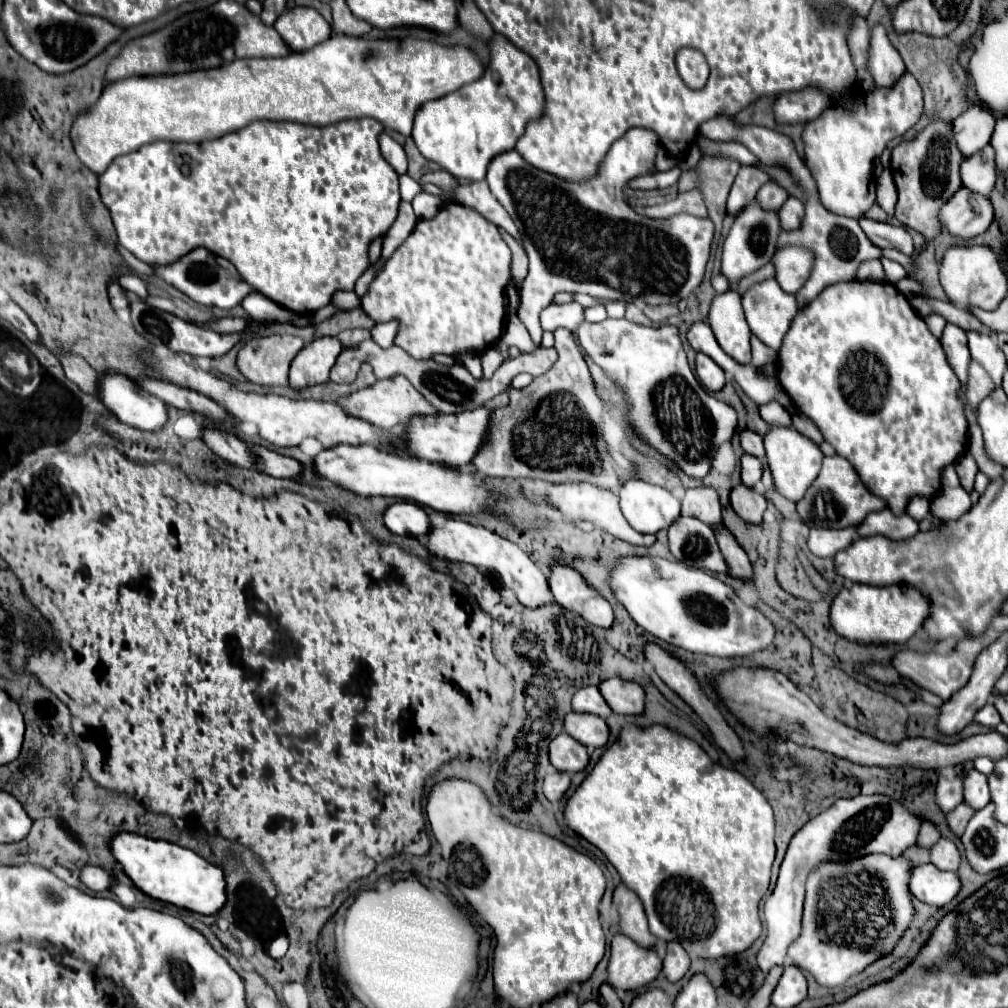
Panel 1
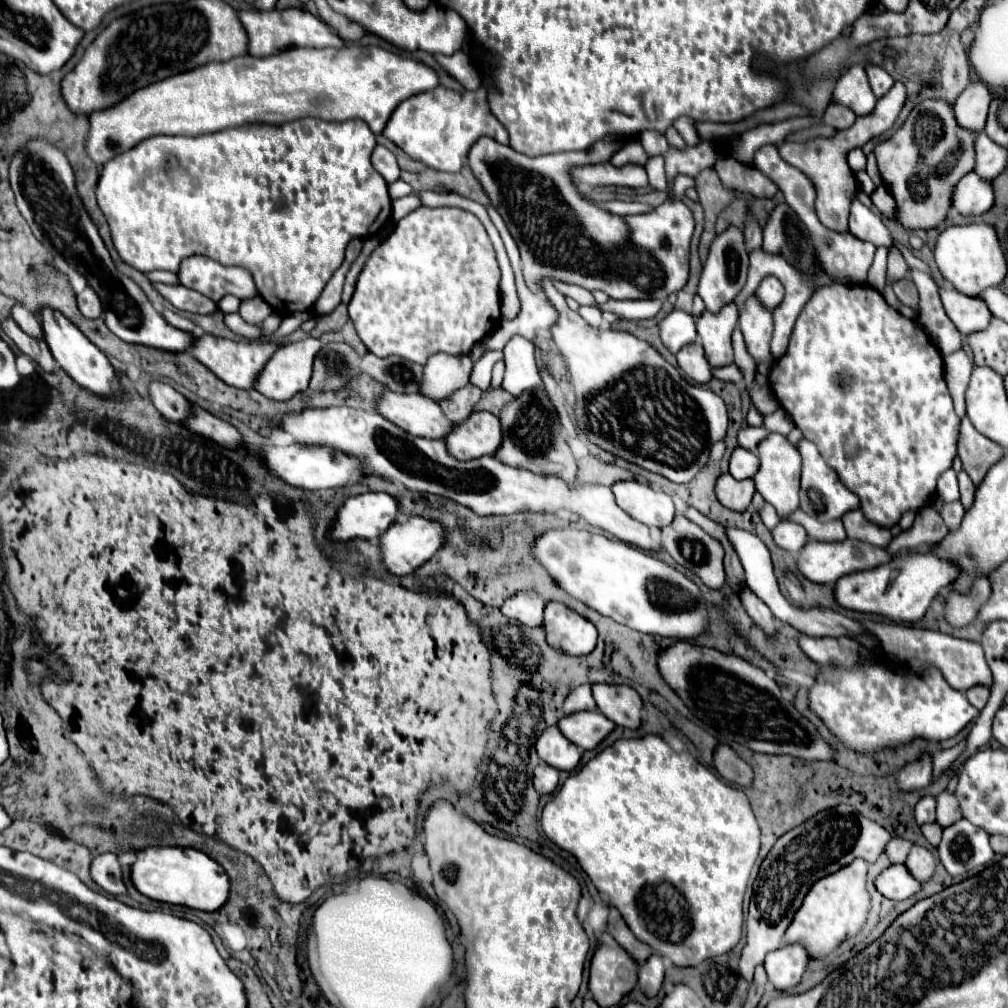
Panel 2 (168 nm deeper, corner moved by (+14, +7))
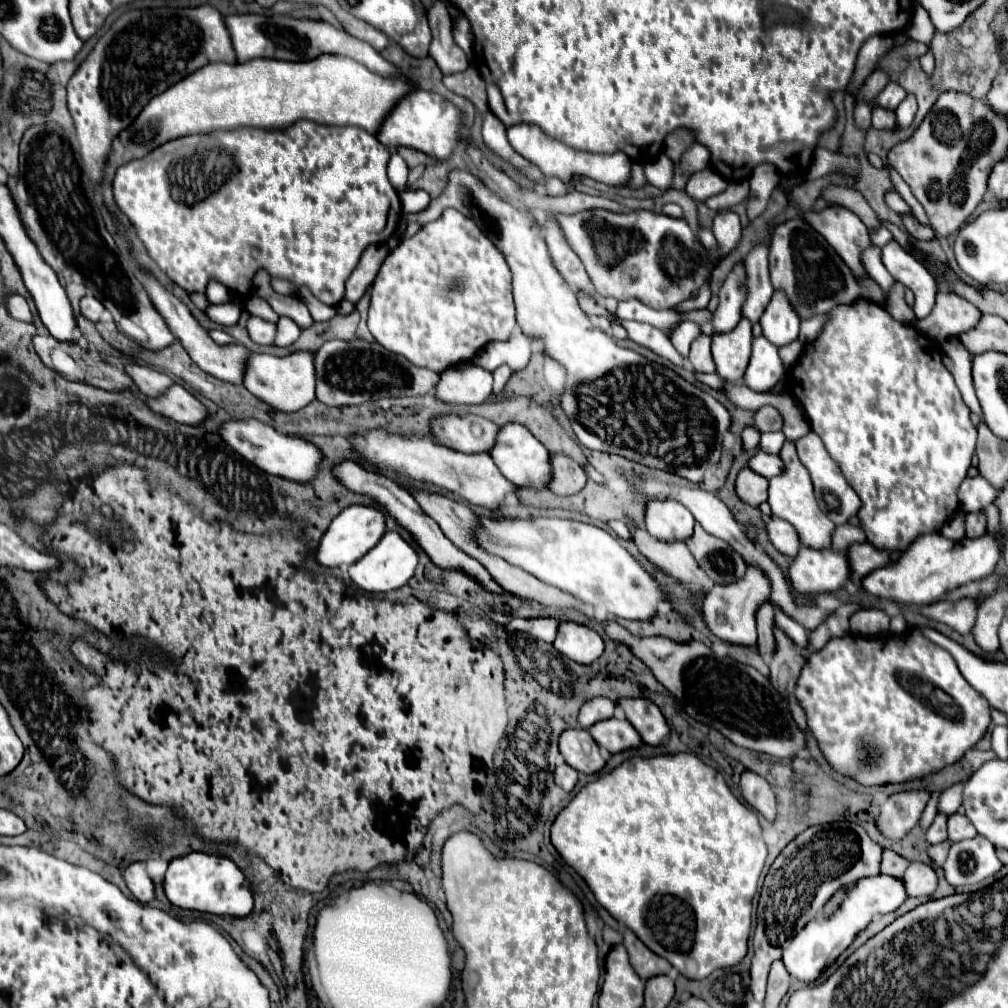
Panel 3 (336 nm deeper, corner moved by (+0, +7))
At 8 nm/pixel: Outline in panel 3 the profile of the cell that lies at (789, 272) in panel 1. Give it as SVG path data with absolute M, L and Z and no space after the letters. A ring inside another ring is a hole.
M779 291L773 295L773 299L759 323L763 327L763 337L769 343L773 343L775 347L789 345L797 339L799 317L795 315L795 311L791 311L787 297L779 295Z

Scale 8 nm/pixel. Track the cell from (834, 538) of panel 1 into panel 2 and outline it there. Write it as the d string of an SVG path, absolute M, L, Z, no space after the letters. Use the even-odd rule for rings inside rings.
M783 519L783 521L773 529L773 539L775 539L775 543L777 543L781 549L785 549L785 551L789 551L793 557L797 557L797 555L803 551L803 547L807 545L809 535L807 535L807 531L805 531L803 525Z

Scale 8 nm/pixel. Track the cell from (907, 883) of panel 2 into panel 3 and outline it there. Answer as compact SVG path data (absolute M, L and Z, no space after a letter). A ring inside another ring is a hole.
M877 875L877 877L863 877L859 881L855 881L843 903L825 919L813 919L809 921L793 939L793 943L789 945L789 949L783 953L783 963L789 971L791 977L811 983L815 981L821 971L825 967L829 967L857 937L859 931L863 931L871 919L879 913L891 913L895 911L903 901L907 899L905 891L903 891L903 883L901 879L891 879L889 875Z

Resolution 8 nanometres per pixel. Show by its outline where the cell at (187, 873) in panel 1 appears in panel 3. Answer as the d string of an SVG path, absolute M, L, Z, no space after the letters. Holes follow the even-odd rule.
M189 853L169 863L169 871L163 881L163 889L169 901L181 909L201 911L211 915L229 915L245 917L253 909L253 895L247 887L247 879L241 869L227 857L207 855L207 853Z

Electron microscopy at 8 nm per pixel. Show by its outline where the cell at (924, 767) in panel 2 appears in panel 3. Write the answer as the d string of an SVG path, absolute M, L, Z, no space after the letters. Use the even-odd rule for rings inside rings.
M903 791L891 795L879 811L875 827L883 837L901 841L917 823L929 801L927 791Z

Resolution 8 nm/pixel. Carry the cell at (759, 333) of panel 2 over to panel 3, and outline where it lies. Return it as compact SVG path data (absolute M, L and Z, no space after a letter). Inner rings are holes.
M753 339L753 355L745 371L745 383L757 393L769 393L785 375L783 363L779 359L779 349L771 347L767 339Z

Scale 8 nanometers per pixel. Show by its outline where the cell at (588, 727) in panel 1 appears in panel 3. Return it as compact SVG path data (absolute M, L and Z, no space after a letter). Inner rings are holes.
M607 719L603 723L595 723L589 733L599 743L599 747L607 749L611 755L627 749L639 749L643 745L639 733L631 727L627 719Z

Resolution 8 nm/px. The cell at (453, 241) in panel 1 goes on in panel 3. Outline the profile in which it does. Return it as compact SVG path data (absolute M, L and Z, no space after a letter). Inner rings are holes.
M447 209L437 221L427 223L417 235L403 239L401 245L387 255L373 283L367 325L375 341L387 351L403 355L417 367L441 373L451 365L471 361L477 351L491 341L511 339L517 325L511 271L501 251L493 247L475 221L455 209Z

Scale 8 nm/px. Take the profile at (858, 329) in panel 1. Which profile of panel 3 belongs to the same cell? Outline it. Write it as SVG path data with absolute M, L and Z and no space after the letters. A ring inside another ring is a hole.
M857 299L851 305L841 305L831 309L831 321L825 325L821 335L805 345L803 355L799 357L797 365L787 373L785 377L785 387L793 393L793 397L803 405L807 419L811 423L811 429L821 437L825 443L825 449L829 451L831 459L835 459L849 481L849 485L855 489L855 493L861 499L861 509L857 511L857 517L861 521L861 529L867 535L867 541L883 551L905 551L919 535L925 533L939 533L943 523L953 517L959 511L959 499L957 499L957 489L961 481L967 477L967 469L971 465L971 457L975 453L975 443L977 443L977 429L973 427L969 419L967 405L963 403L959 389L955 387L955 381L951 379L951 373L943 367L941 361L941 345L929 337L921 337L915 327L905 325L895 321L883 307L877 303L871 303L867 299Z

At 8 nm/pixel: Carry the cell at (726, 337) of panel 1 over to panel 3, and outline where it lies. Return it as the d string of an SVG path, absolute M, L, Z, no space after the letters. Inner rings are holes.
M741 319L739 325L723 335L713 335L713 359L717 373L733 385L745 385L744 375L751 357L751 323Z

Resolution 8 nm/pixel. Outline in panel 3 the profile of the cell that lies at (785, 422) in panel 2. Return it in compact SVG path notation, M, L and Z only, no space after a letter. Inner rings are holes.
M761 407L761 409L755 413L753 427L755 427L759 433L781 431L781 429L783 429L783 419L781 419L779 411L775 411L775 407Z

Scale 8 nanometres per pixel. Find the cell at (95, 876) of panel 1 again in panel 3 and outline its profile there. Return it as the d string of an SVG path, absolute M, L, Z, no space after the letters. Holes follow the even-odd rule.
M133 863L123 871L125 883L129 887L129 891L141 901L141 903L149 903L151 899L155 899L155 885L151 881L151 877L147 875L147 869L143 863Z

